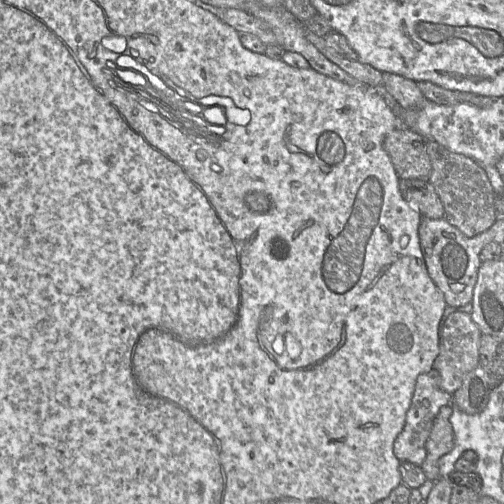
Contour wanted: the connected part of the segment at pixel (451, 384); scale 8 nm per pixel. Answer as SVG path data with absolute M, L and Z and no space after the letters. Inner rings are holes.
M455 311L444 321L441 329L440 353L433 368L440 374L440 388L454 394L463 383L466 375L479 365L479 343L482 333L470 313Z

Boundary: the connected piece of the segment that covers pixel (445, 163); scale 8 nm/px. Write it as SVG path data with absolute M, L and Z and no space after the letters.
M433 140L426 141L432 172L429 182L443 203L446 220L467 237L476 236L489 229L499 217L493 191L486 171L473 159L452 152Z

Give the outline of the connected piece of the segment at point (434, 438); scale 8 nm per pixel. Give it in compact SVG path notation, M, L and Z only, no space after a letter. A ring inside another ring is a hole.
M449 405L440 408L425 445L427 454L421 468L427 479L433 482L437 482L441 478L439 459L454 447L454 432L450 423L452 411L452 406Z

